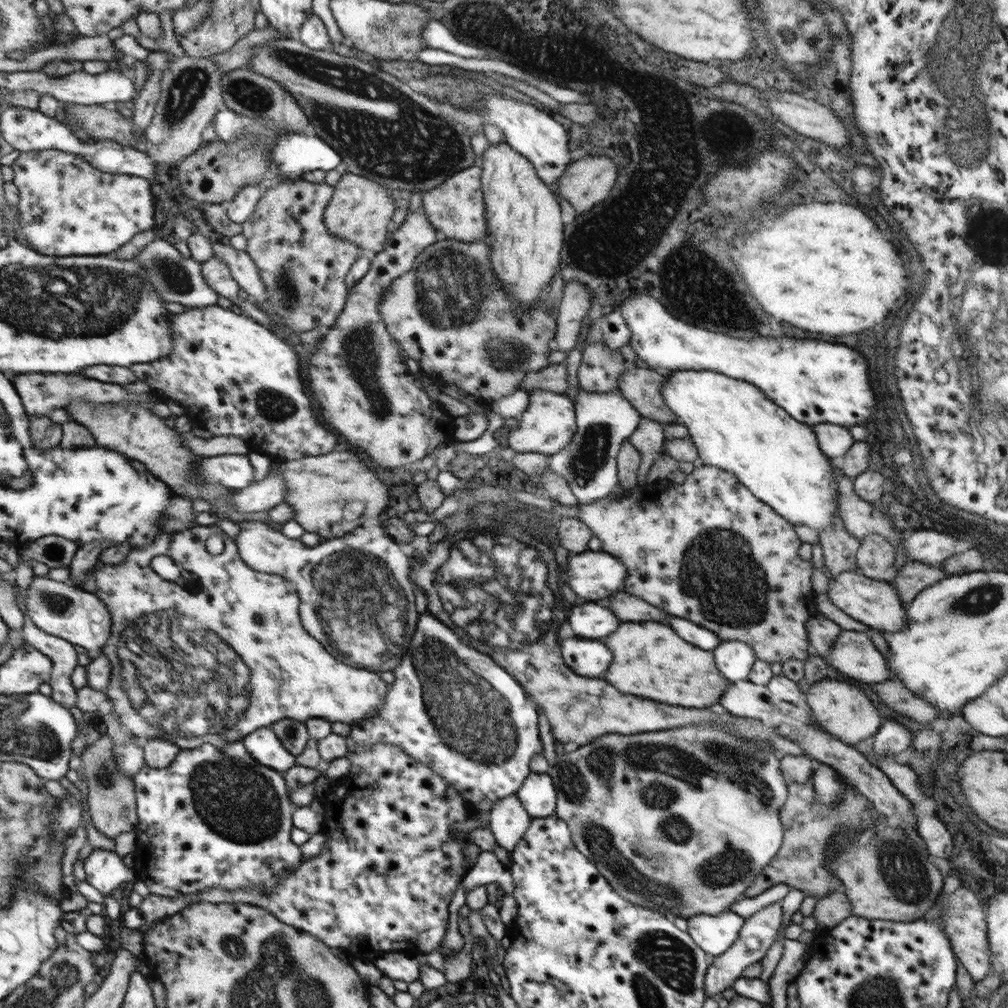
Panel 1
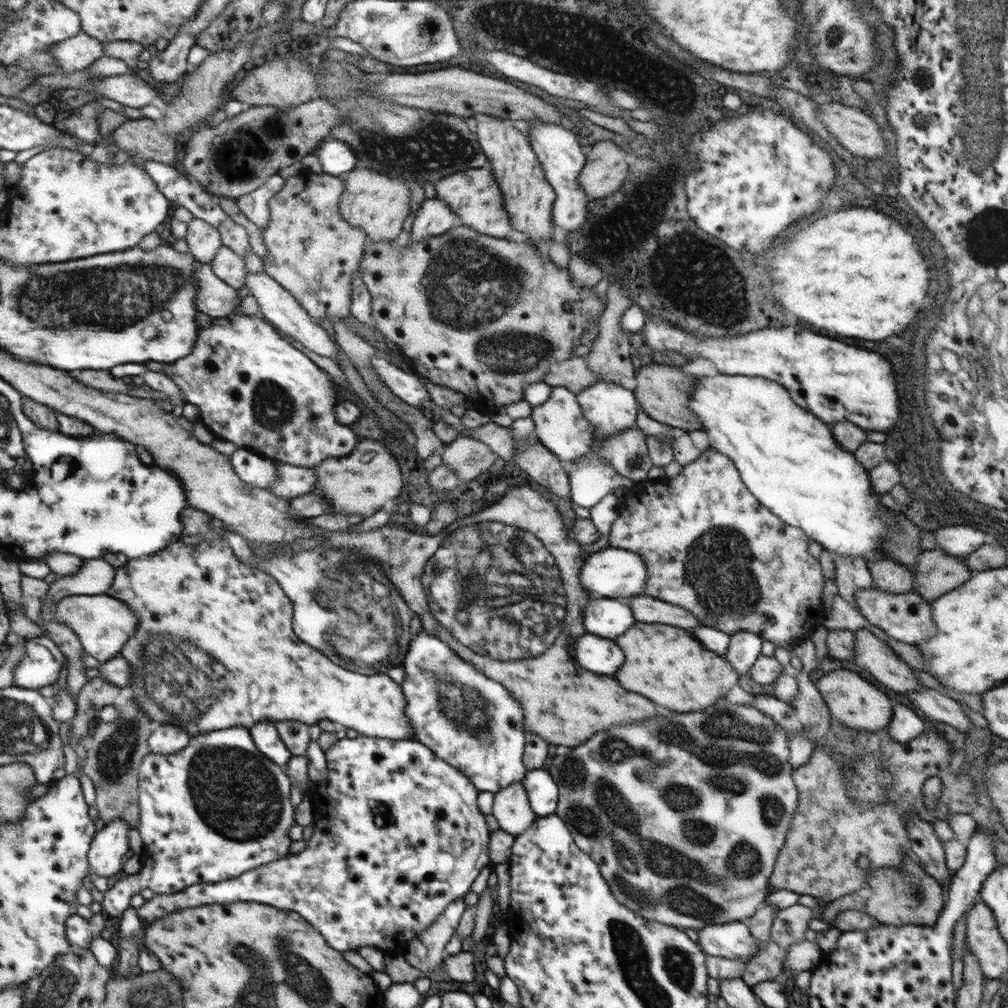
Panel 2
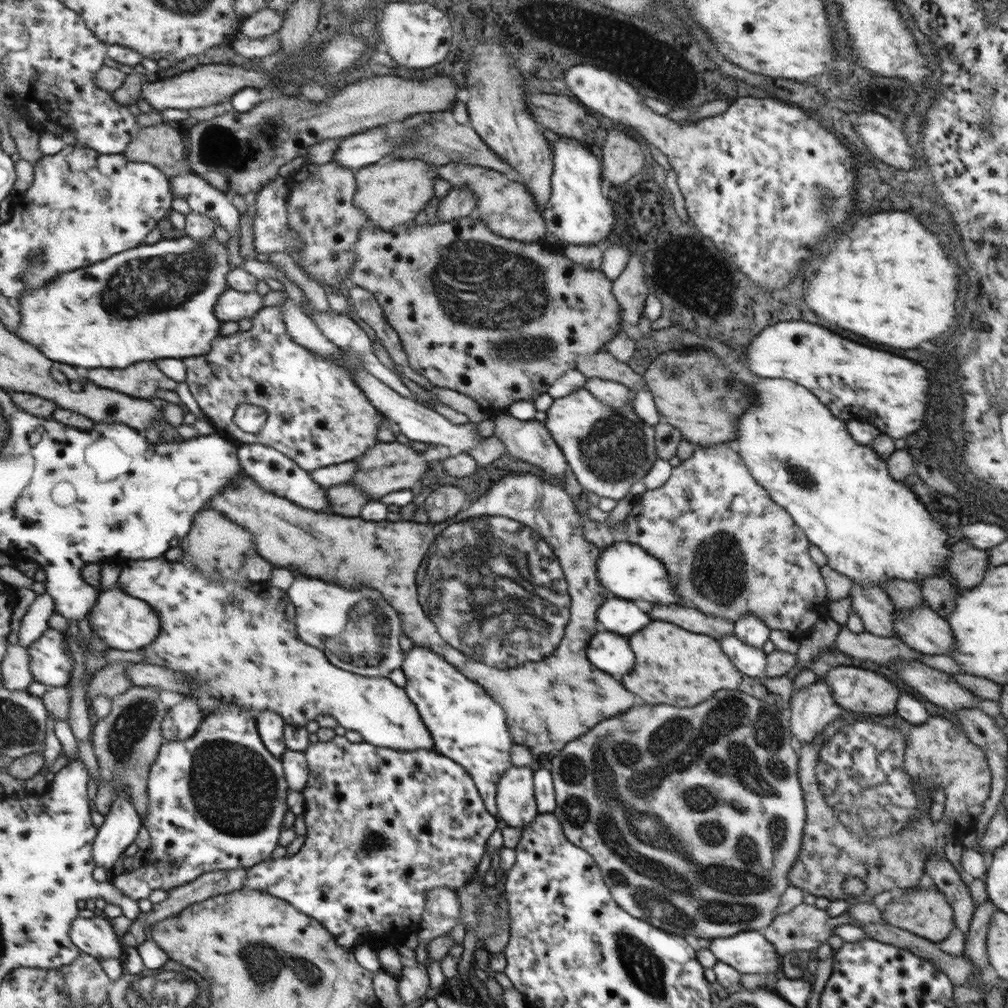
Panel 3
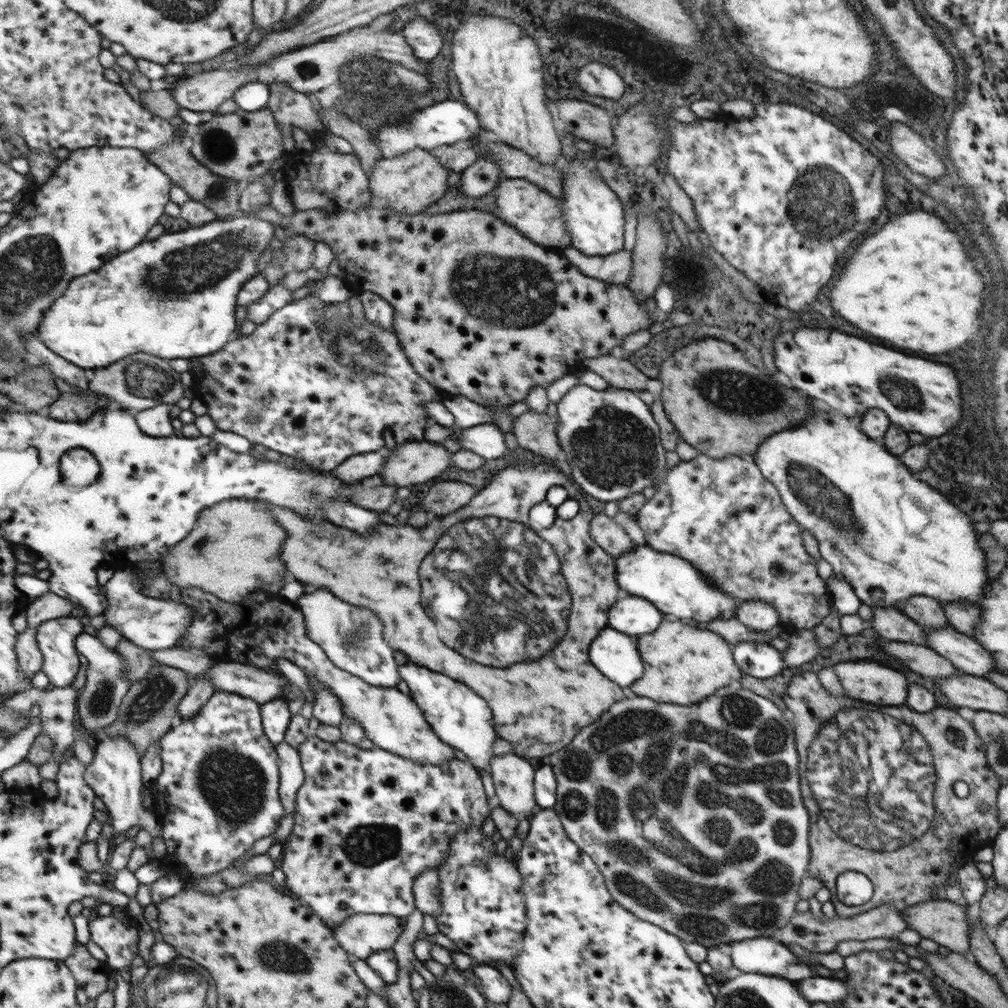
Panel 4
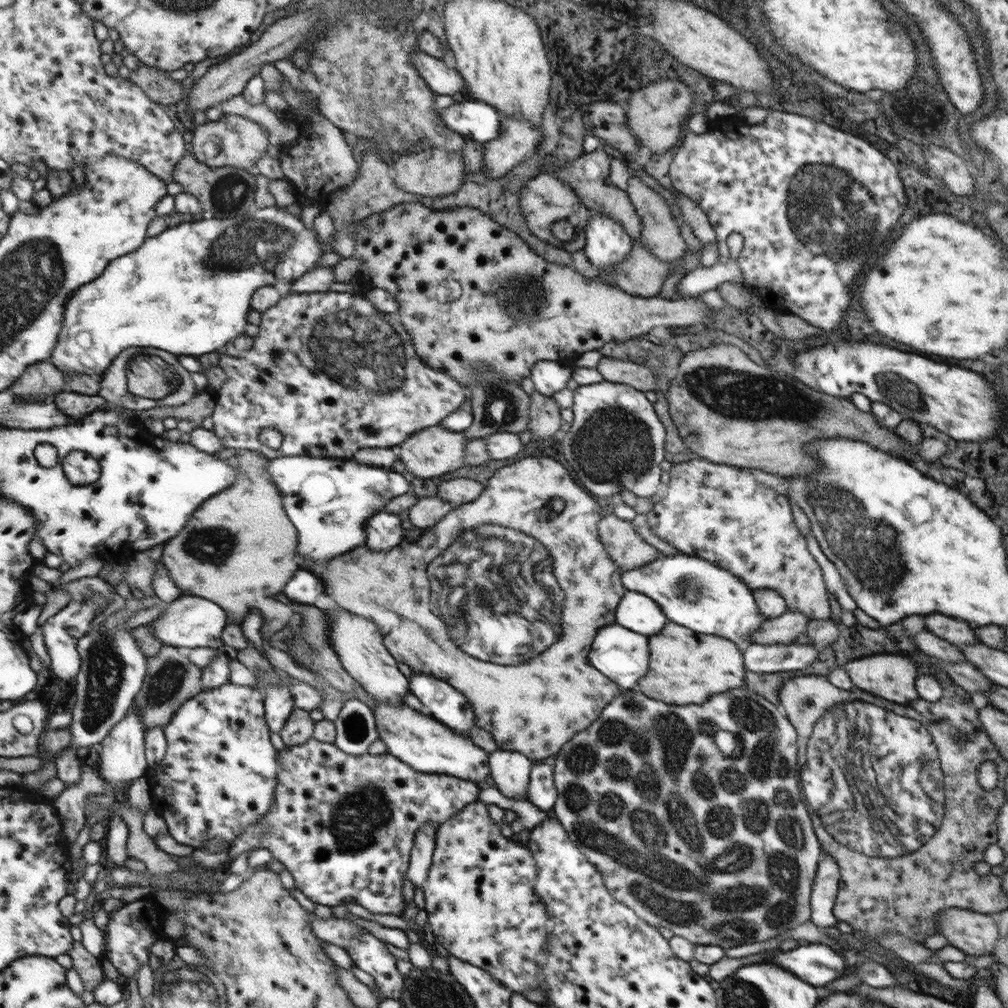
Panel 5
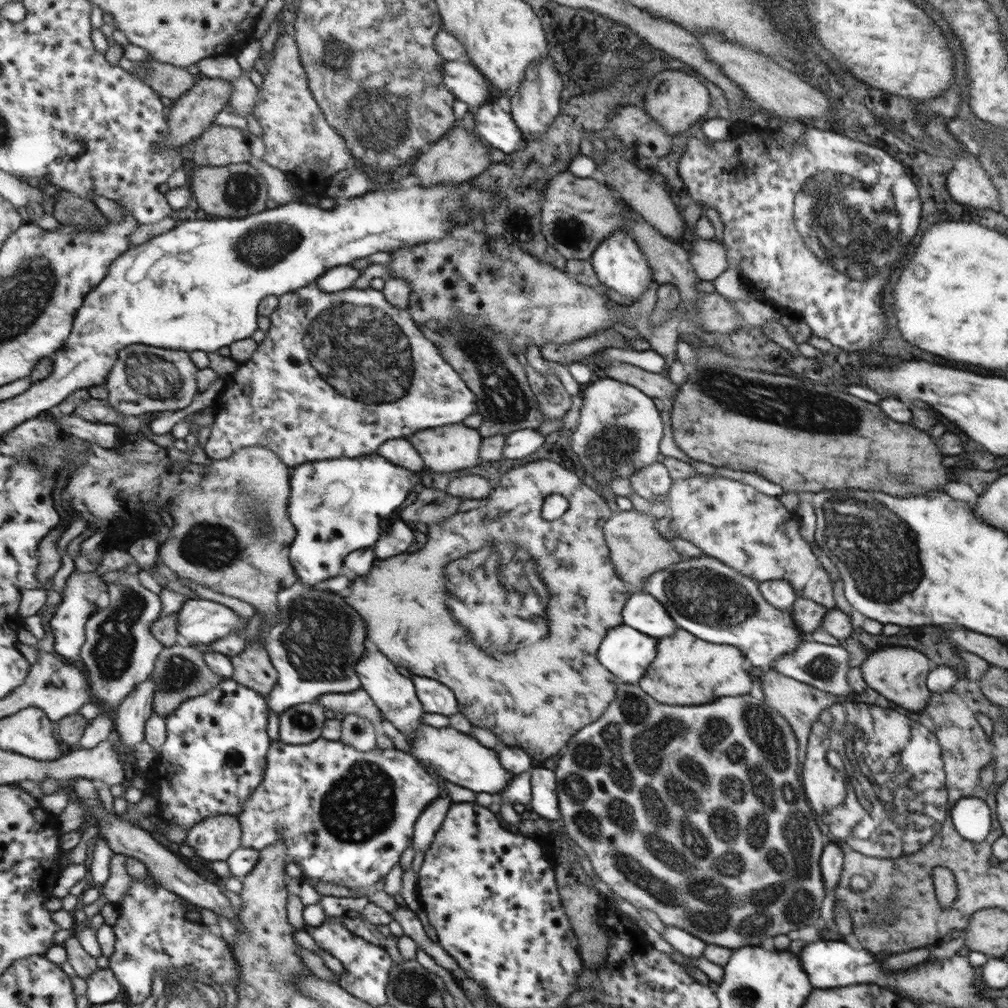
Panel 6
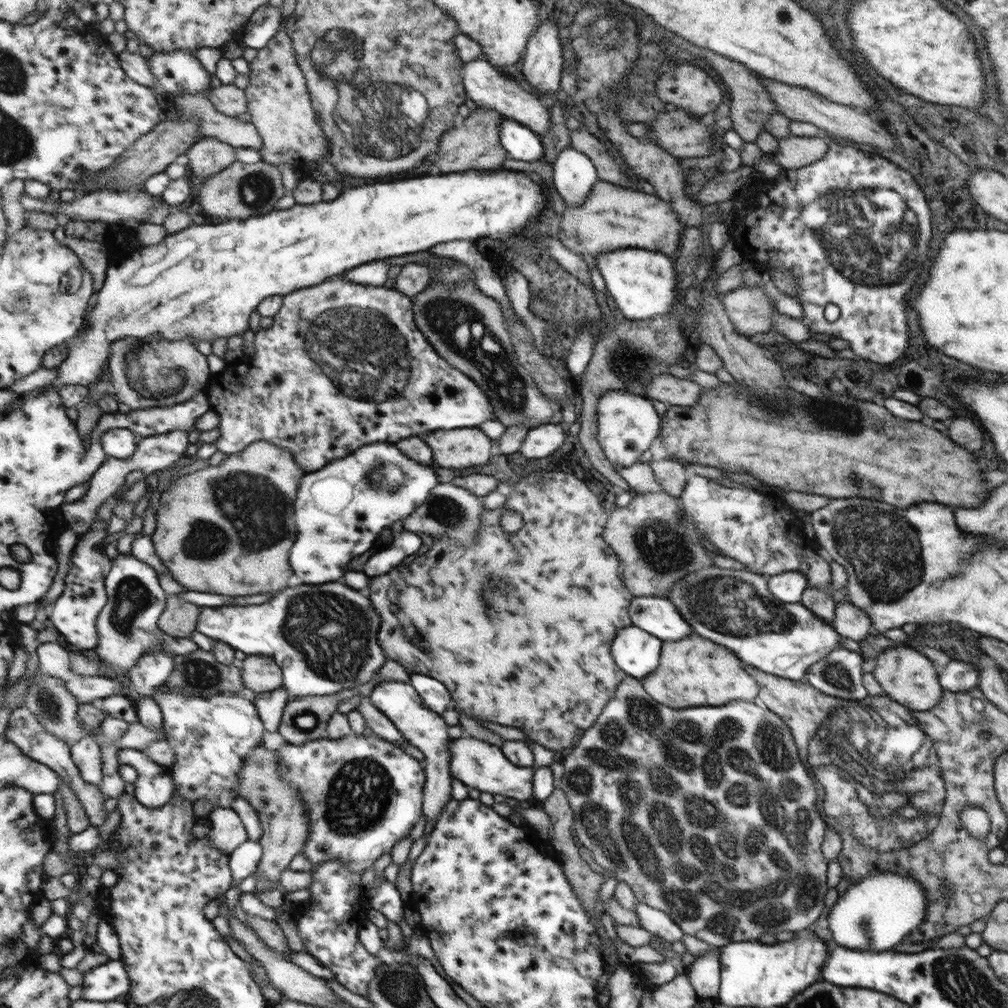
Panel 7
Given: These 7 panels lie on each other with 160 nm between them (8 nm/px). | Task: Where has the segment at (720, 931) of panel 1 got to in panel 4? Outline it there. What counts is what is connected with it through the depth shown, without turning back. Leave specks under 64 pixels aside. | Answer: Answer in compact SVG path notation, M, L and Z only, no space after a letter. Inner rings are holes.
M770 937L751 938L728 945L732 972L763 973L785 977L792 982L826 974L817 962L809 959L799 962L786 945L772 941Z

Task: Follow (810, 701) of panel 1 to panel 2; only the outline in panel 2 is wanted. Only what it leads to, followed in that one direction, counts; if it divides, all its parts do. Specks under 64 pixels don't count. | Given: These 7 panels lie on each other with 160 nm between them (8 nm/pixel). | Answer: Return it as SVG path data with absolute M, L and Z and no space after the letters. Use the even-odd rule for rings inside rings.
M836 669L824 674L815 684L823 702L830 710L831 718L847 724L851 731L874 733L886 726L889 718L892 718L889 698L881 690L877 690L873 684L859 678L855 671Z

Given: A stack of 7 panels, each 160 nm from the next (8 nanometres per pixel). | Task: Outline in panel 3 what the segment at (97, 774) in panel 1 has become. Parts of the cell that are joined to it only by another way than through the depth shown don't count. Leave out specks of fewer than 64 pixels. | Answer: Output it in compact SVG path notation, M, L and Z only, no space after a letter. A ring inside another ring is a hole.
M133 685L127 692L113 698L113 708L109 716L98 719L92 736L92 743L101 765L101 790L97 798L97 808L109 814L113 796L118 791L117 782L127 786L131 802L142 820L148 817L150 809L149 775L152 764L157 760L161 747L167 741L162 724L169 711L167 706L149 704L149 686Z

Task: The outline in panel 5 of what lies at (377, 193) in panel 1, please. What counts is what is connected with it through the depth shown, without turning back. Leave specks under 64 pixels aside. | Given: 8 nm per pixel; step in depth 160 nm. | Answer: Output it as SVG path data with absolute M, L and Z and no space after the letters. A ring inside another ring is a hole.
M423 148L422 151L401 155L392 165L391 178L397 187L411 194L424 196L430 201L435 197L449 195L462 186L465 175L461 153L444 148Z

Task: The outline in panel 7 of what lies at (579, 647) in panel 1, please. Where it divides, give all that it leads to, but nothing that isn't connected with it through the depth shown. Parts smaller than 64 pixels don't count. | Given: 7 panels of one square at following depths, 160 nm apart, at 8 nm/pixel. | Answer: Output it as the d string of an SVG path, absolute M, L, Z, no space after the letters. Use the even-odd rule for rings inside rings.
M631 624L621 628L619 640L615 640L615 664L626 676L641 680L655 670L662 643L659 637Z

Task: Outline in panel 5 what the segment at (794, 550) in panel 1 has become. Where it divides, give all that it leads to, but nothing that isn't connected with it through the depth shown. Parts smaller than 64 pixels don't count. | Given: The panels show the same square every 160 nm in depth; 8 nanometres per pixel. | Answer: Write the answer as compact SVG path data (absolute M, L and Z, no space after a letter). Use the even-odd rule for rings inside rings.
M689 459L671 465L665 495L646 512L646 524L655 536L669 543L679 553L711 561L739 577L749 588L776 590L783 596L786 608L802 612L808 620L830 618L825 581L819 566L805 548L801 534L791 520L791 507L786 496L759 485L742 467L713 465L704 459Z

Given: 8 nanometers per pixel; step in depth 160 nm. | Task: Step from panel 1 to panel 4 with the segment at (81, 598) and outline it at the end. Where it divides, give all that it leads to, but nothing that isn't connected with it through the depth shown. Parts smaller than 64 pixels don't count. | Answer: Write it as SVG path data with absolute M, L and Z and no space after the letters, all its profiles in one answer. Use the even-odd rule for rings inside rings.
M133 569L116 571L105 585L105 591L109 603L108 609L103 614L106 619L105 626L115 627L125 639L150 651L165 650L180 644L194 622L194 610L191 605L141 594L134 583Z

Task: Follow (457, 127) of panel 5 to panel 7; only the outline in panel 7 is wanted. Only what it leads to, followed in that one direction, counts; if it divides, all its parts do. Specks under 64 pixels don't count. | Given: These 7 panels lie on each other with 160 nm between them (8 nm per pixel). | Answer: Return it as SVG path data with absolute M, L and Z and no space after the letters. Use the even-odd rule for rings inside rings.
M502 117L499 134L500 143L506 150L508 158L523 160L523 162L533 162L542 158L544 154L542 141L526 125Z

